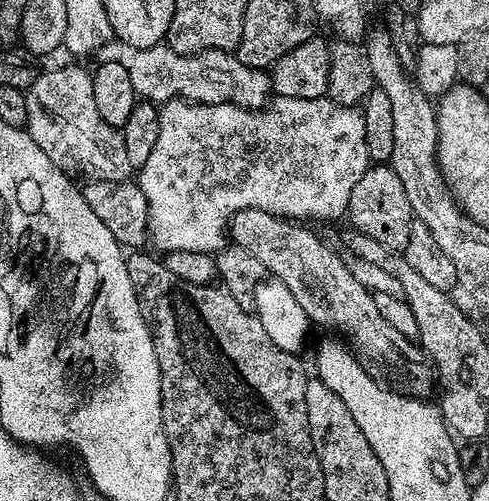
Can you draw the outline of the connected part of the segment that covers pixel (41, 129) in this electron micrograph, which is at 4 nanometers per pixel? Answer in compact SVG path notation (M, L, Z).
M52 68L49 72L41 71L36 80L24 92L26 98L26 114L28 123L26 131L46 150L46 158L54 162L69 176L79 178L81 181L105 180L106 182L118 182L128 180L133 175L134 169L126 158L126 147L123 142L121 129L102 122L98 114L98 106L94 103L94 82L91 71L84 68Z

